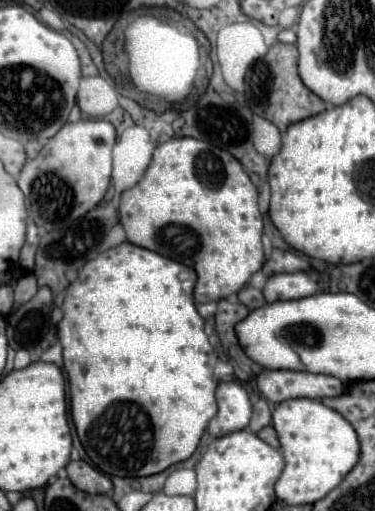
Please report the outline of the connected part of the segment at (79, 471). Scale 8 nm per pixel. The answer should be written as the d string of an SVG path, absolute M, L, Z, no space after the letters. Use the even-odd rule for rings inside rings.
M72 460L66 466L68 478L76 488L82 488L82 492L90 492L90 494L106 494L108 490L112 490L112 480L104 474L100 474L98 470L94 470L90 464L86 464L84 460Z

